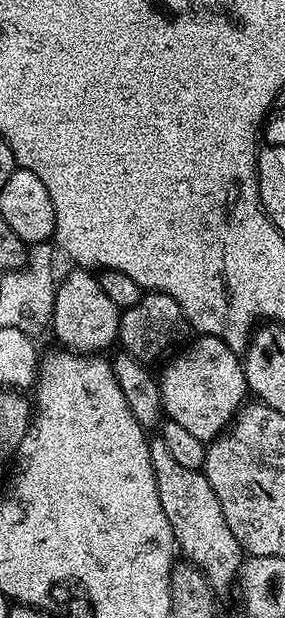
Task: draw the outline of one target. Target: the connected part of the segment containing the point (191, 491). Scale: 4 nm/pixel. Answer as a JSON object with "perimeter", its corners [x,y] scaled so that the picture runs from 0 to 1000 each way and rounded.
{"perimeter":[[[537,707],[519,723],[540,777],[554,783],[554,809],[568,809],[568,828],[582,828],[582,841],[596,841],[628,895],[698,919],[747,956],[775,958],[814,948],[832,940],[849,892],[821,861],[807,861],[807,848],[793,848],[793,835],[779,835],[779,816],[765,816],[765,803],[751,803],[737,777],[723,777],[705,762],[639,757],[639,751],[614,748],[575,709]]]}

